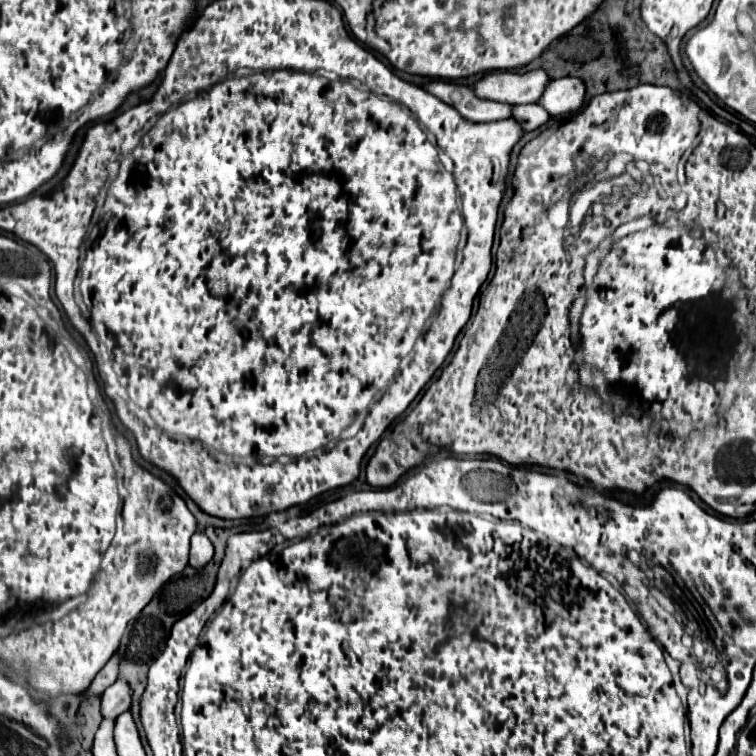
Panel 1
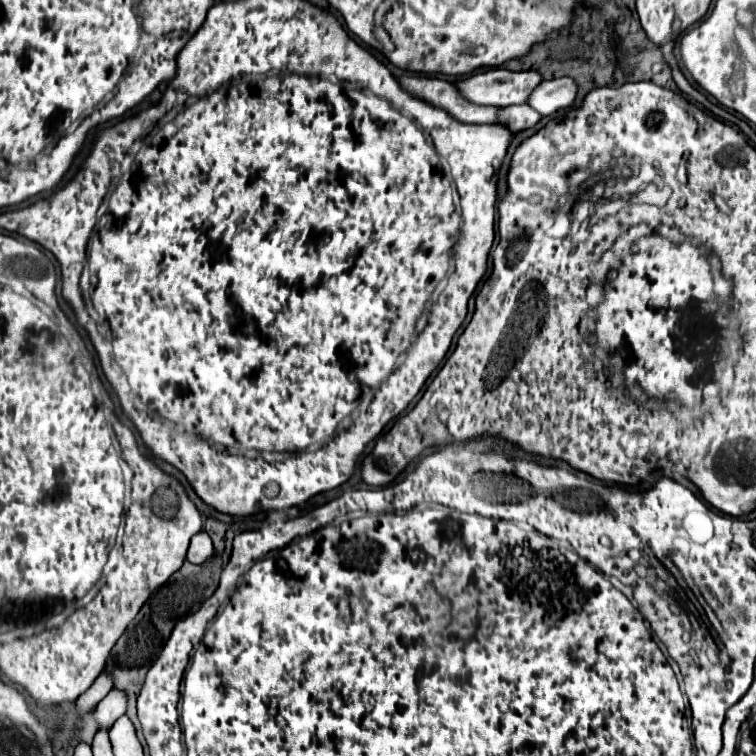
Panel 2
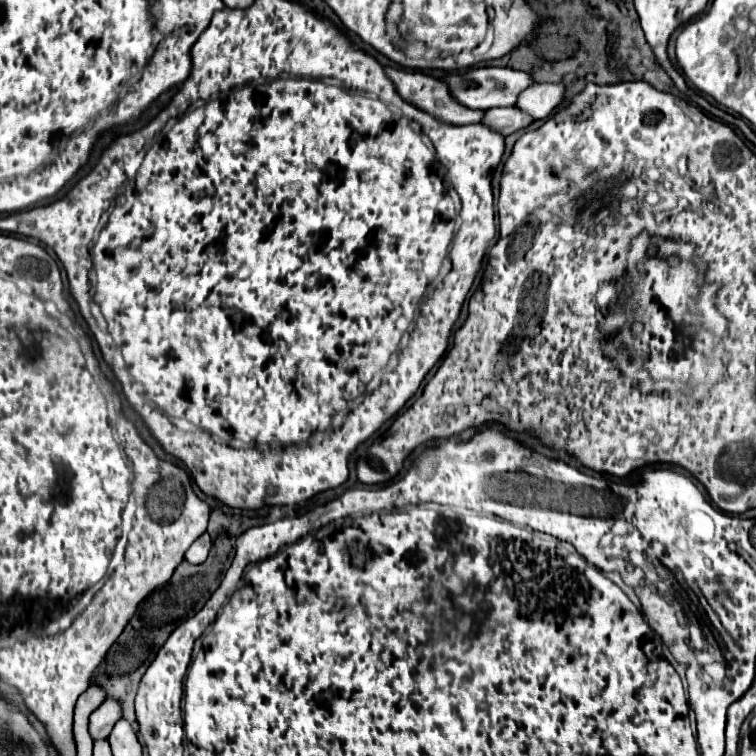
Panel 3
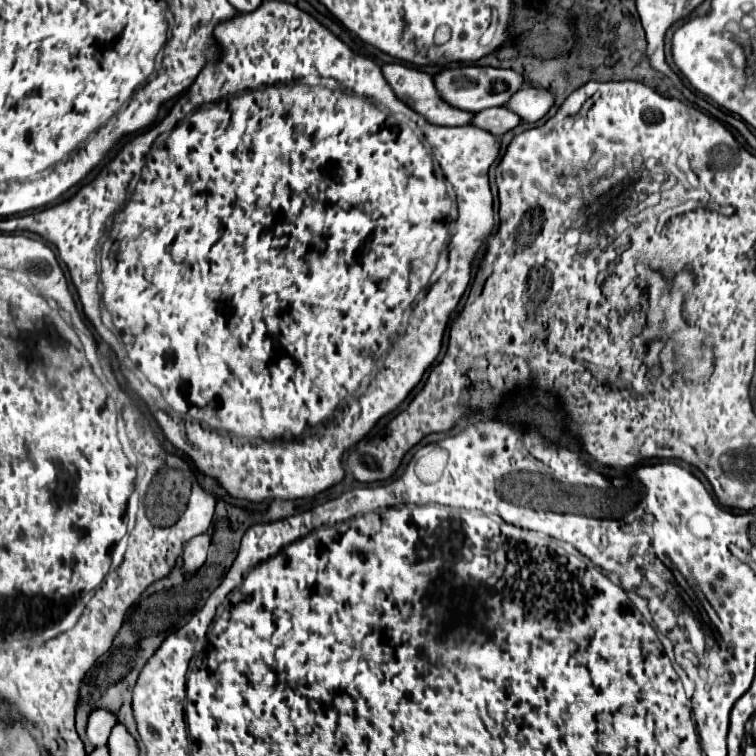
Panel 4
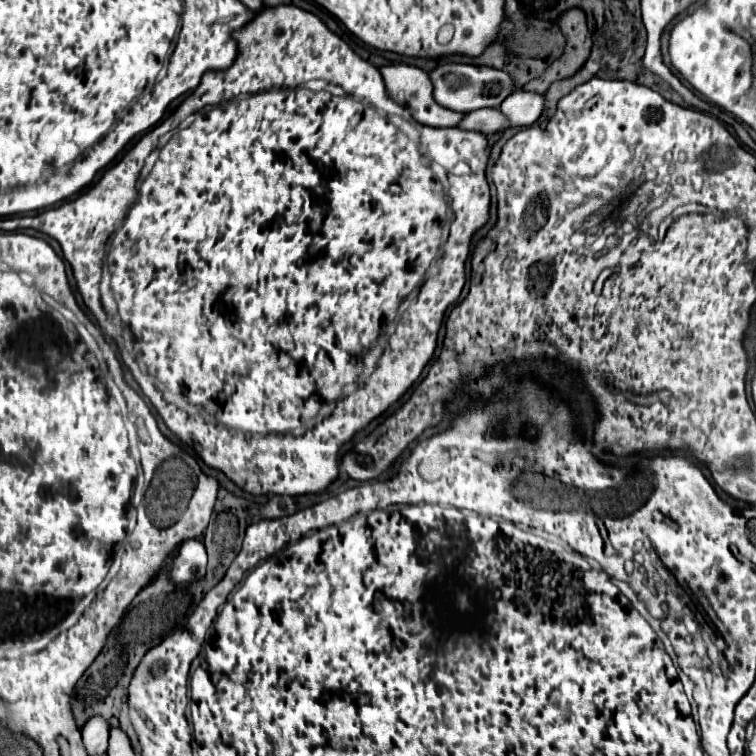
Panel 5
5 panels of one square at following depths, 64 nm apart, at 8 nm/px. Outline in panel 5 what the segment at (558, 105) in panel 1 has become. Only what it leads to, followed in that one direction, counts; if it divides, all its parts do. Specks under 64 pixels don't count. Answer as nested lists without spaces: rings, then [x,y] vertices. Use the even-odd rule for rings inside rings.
[[[514,90],[504,102],[502,112],[508,116],[512,126],[530,126],[534,124],[544,110],[544,94]]]

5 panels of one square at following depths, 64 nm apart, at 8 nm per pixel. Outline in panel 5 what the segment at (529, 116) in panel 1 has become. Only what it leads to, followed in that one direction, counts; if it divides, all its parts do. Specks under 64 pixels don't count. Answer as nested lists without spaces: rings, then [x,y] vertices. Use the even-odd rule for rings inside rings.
[[[480,108],[468,112],[460,122],[460,128],[478,130],[482,134],[502,134],[510,126],[508,118],[498,108]]]

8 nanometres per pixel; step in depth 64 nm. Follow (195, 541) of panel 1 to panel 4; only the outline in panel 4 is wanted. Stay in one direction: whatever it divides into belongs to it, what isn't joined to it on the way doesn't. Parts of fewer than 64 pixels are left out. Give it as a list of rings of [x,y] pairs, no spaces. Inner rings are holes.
[[[208,534],[196,536],[196,538],[192,538],[192,540],[186,544],[184,554],[182,554],[184,570],[186,570],[186,572],[196,572],[196,570],[206,562],[208,544],[210,544],[210,536],[208,536]]]

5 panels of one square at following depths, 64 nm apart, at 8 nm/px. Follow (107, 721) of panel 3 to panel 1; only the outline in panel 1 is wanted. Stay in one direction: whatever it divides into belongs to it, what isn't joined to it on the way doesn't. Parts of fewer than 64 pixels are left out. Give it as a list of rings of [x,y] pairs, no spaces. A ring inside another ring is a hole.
[[[118,678],[102,694],[102,716],[118,718],[122,712],[126,712],[130,708],[128,698],[132,698],[132,690],[130,690],[130,686],[126,686],[126,682],[122,682],[122,678]]]

